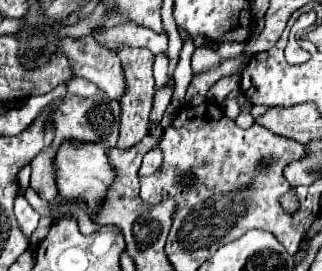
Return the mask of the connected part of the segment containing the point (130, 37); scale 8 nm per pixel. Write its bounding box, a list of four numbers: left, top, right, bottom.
[92,25,168,55]

